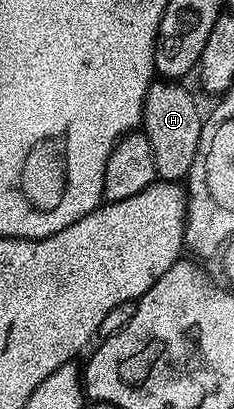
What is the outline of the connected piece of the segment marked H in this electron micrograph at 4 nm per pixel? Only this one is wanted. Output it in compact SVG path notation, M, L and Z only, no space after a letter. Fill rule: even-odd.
M156 78L149 83L144 99L144 114L142 117L142 131L145 138L150 142L150 150L154 150L154 166L156 175L162 180L171 180L180 182L188 175L191 170L196 156L201 155L200 149L200 120L202 124L202 112L196 105L196 100L187 92L186 89L180 88L179 83L169 82L163 78Z

